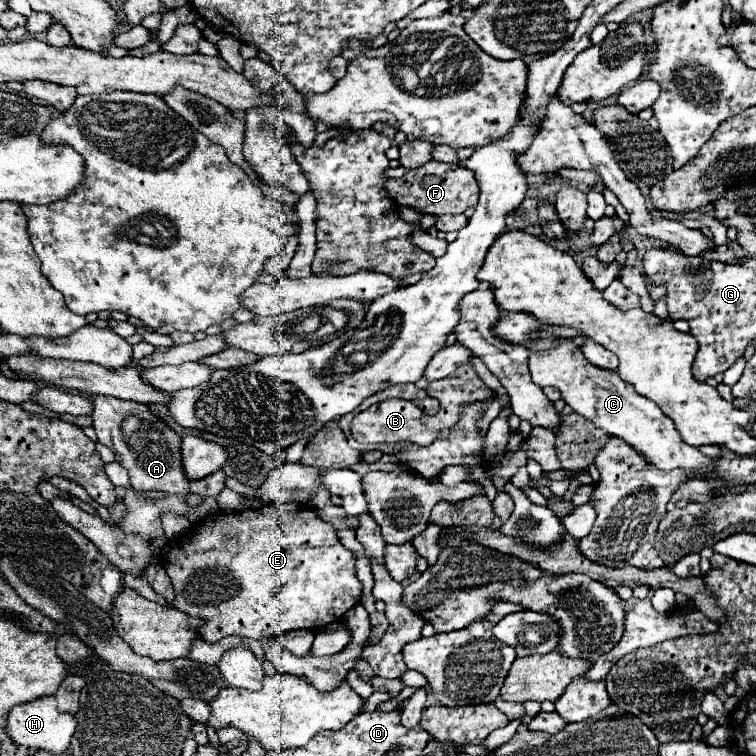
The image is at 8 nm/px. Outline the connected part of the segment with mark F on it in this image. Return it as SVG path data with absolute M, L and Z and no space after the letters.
M429 160L419 168L407 170L403 178L387 178L385 190L397 204L409 206L419 214L431 214L435 218L445 214L461 214L463 210L475 206L479 200L479 182L469 168L437 160Z

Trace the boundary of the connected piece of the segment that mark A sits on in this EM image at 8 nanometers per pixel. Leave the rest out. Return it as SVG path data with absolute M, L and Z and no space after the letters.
M91 396L93 428L97 440L109 446L117 460L131 476L131 488L137 494L165 492L165 494L187 494L189 478L185 476L181 462L181 436L153 414L149 404L119 400L113 396Z

